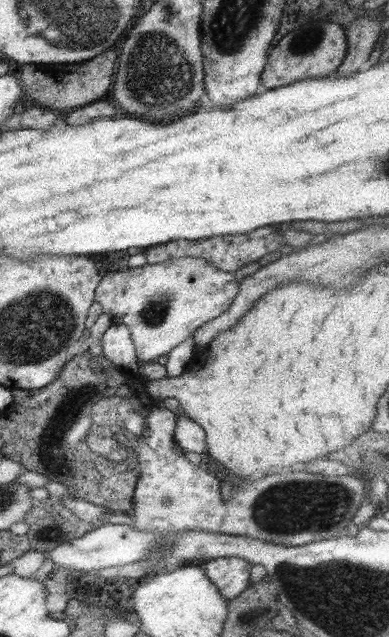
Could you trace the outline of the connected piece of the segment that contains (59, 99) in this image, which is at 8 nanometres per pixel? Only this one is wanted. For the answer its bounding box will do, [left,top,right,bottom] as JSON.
[17,48,117,110]

